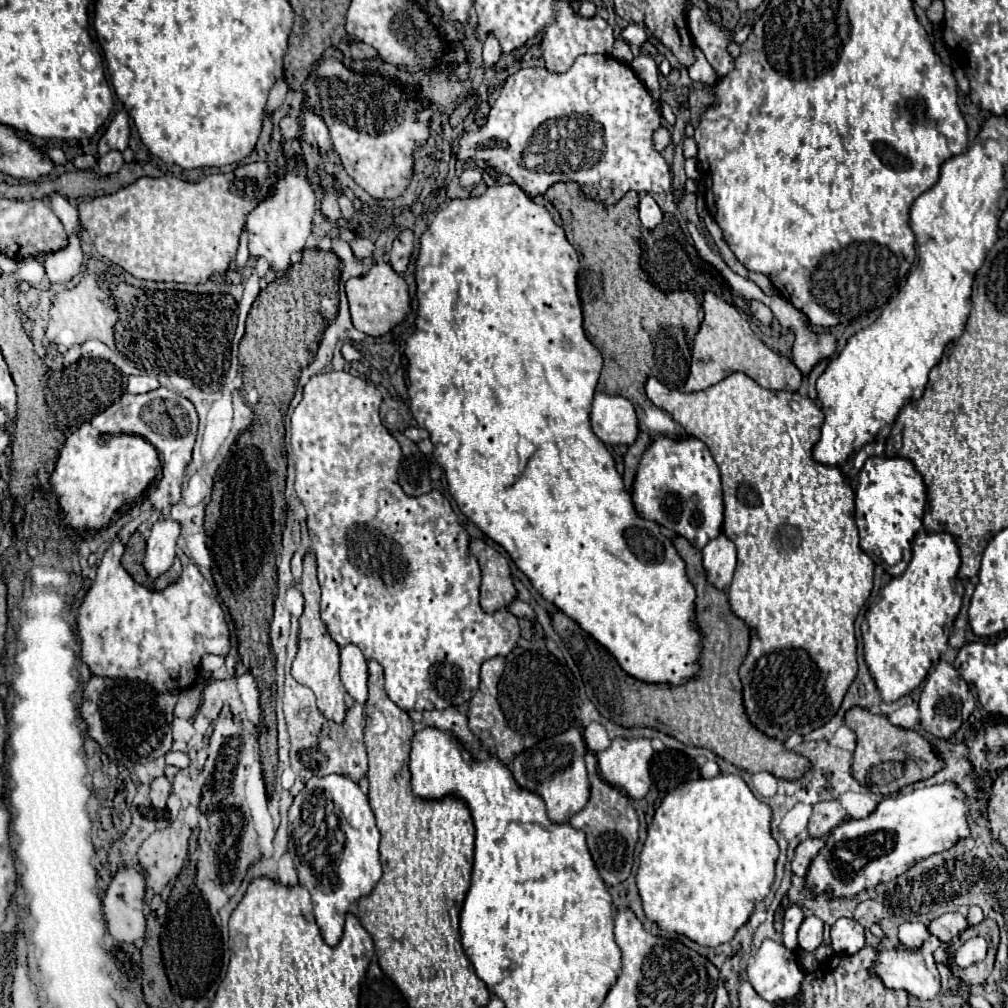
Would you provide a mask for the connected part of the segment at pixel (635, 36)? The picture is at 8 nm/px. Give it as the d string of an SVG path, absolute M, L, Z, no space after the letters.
M630 24L628 28L624 28L622 30L622 38L632 46L642 46L644 42L654 40L654 36L644 26L638 26L638 24Z

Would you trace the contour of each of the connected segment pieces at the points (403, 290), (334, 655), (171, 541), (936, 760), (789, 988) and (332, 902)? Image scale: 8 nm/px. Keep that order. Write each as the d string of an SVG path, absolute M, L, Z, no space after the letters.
M376 262L368 270L368 274L358 276L358 278L350 278L346 282L346 296L348 296L348 302L350 302L352 324L360 332L374 336L374 338L380 338L380 336L386 336L388 332L392 332L412 312L406 282L386 262Z
M314 554L304 558L304 576L302 576L302 596L304 596L304 614L300 618L300 642L298 654L292 664L292 676L296 682L308 686L316 696L316 706L324 714L324 718L332 722L344 722L346 718L346 702L344 688L338 676L338 644L330 638L322 618L320 618L320 586L316 578L316 560Z
M158 520L152 526L152 536L144 554L144 568L152 580L168 572L176 556L176 540L180 534L180 524L174 520Z
M852 708L846 714L846 724L858 736L858 746L856 746L856 752L854 752L852 770L854 770L854 778L860 784L868 782L866 776L868 776L872 766L882 764L886 760L904 760L906 762L906 774L902 778L902 784L914 784L914 782L926 780L926 778L934 776L938 770L944 768L944 760L940 758L940 754L934 750L934 746L926 738L922 738L914 730L894 726L888 720L888 716L884 716L884 714L872 714L872 712L864 710L864 708Z
M764 940L748 962L748 982L764 1000L784 1000L798 992L804 972L792 950L780 942Z
M330 774L324 778L314 776L308 780L304 790L294 798L294 804L290 808L288 838L290 838L288 854L292 856L300 884L310 892L320 934L328 946L338 946L350 906L354 906L360 898L372 894L374 886L382 878L382 862L378 852L380 832L376 828L368 798L362 794L360 786L346 776L338 774Z

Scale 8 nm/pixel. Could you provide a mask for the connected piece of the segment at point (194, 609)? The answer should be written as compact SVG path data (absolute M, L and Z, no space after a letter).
M114 540L112 546L108 546L108 550L104 552L98 564L96 580L78 610L78 634L82 640L80 656L88 664L94 676L146 680L156 690L170 690L170 688L176 688L180 692L188 690L196 680L202 654L218 654L218 656L228 654L230 640L228 640L228 624L224 620L224 612L218 606L210 584L204 580L196 564L186 554L180 554L182 560L180 580L162 592L152 592L136 584L120 564L122 554L124 554L124 544L120 540Z

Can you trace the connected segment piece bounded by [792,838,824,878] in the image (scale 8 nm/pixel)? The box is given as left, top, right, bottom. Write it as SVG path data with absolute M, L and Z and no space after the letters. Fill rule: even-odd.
M808 838L804 842L798 844L794 860L792 860L792 872L800 878L804 878L808 874L808 866L814 862L816 854L824 848L824 840L820 838Z

